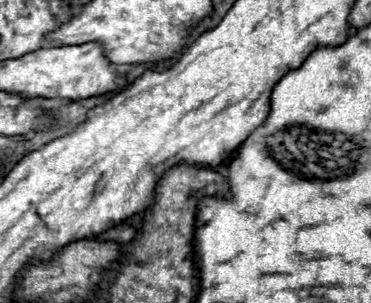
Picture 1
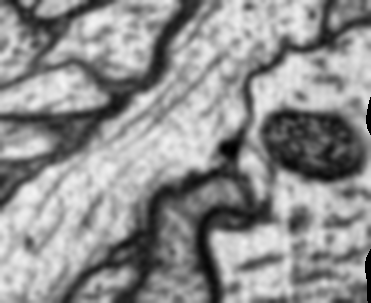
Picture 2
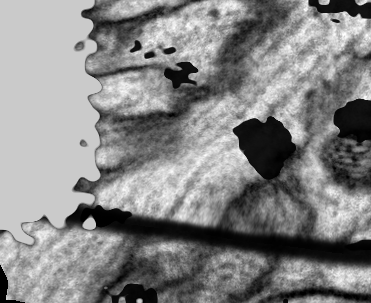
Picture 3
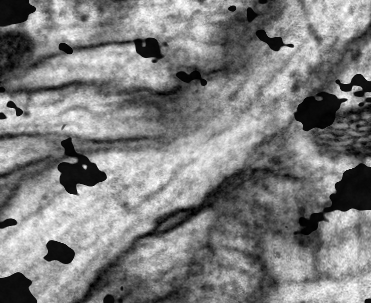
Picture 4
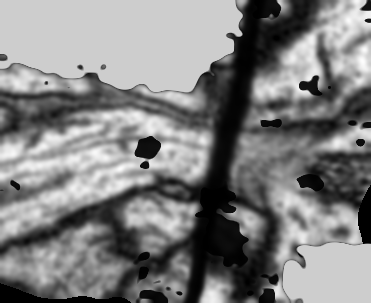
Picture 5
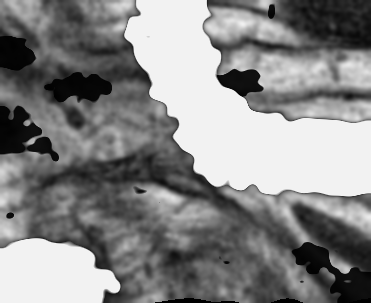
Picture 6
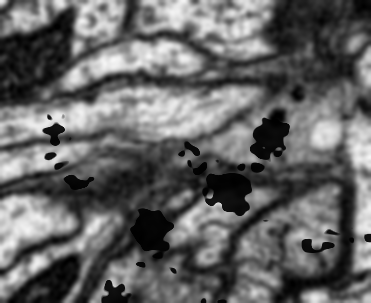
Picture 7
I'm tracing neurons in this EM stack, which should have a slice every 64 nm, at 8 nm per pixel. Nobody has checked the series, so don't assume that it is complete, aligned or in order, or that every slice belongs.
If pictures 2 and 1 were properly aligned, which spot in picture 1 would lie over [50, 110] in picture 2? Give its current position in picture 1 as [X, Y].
[70, 86]

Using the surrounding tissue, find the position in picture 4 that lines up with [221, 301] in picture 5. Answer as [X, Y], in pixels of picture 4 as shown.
[300, 293]

